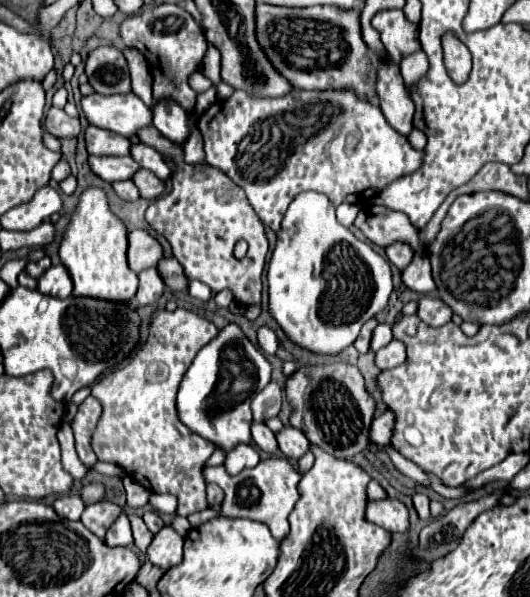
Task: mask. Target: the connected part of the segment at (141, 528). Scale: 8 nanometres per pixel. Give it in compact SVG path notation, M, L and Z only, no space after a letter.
M128 513L128 519L130 519L130 523L132 523L134 545L136 545L136 547L138 547L142 553L146 553L148 543L152 543L152 533L150 533L150 531L148 531L148 527L144 525L142 517L138 517L136 513Z

